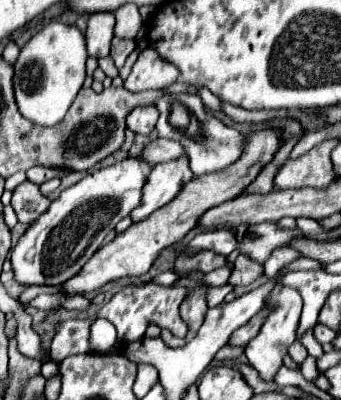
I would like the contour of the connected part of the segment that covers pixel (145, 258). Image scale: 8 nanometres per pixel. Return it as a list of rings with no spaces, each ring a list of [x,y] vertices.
[[[263,130],[263,132],[247,136],[245,152],[235,164],[231,164],[231,168],[193,178],[189,184],[183,186],[179,196],[175,196],[175,200],[171,200],[169,204],[159,208],[159,212],[153,212],[147,220],[135,222],[125,232],[117,234],[109,244],[99,248],[95,252],[95,256],[91,256],[91,260],[83,266],[83,272],[79,272],[79,276],[75,276],[75,280],[67,280],[67,284],[63,284],[63,294],[65,296],[87,294],[87,292],[99,290],[101,286],[109,284],[111,280],[119,280],[123,276],[145,274],[161,250],[183,240],[187,236],[187,232],[191,232],[197,226],[197,220],[205,210],[237,198],[243,192],[243,188],[247,188],[255,180],[259,170],[273,158],[277,148],[279,148],[279,138],[277,138],[275,130]]]

